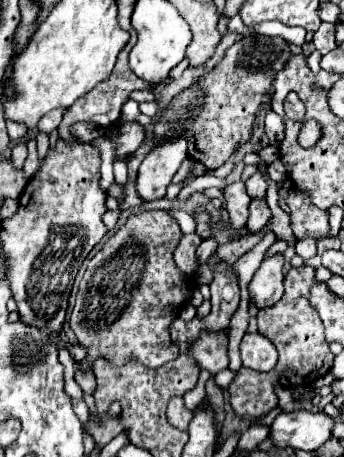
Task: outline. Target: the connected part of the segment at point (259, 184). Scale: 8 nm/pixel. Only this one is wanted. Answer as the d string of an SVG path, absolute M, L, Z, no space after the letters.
M256 172L252 178L248 178L248 182L246 182L246 190L248 190L248 194L252 196L252 198L264 198L266 196L266 188L268 188L268 184L266 184L266 180L262 178L262 174L260 172Z

